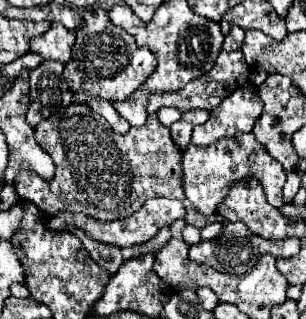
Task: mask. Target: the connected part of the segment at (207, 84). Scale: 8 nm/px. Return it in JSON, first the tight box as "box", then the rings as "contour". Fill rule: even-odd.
{"box":[148,25,250,113],"contour":[[[234,25],[230,29],[230,33],[226,35],[226,39],[224,39],[222,51],[220,51],[214,67],[206,75],[190,81],[190,85],[186,85],[178,93],[162,93],[162,95],[154,93],[148,101],[148,113],[156,113],[162,107],[176,107],[182,113],[188,111],[188,109],[206,109],[206,111],[210,111],[210,109],[218,107],[224,97],[228,97],[238,87],[246,85],[250,81],[250,67],[246,65],[246,61],[242,57],[242,41],[244,41],[244,31],[238,25]]]}

